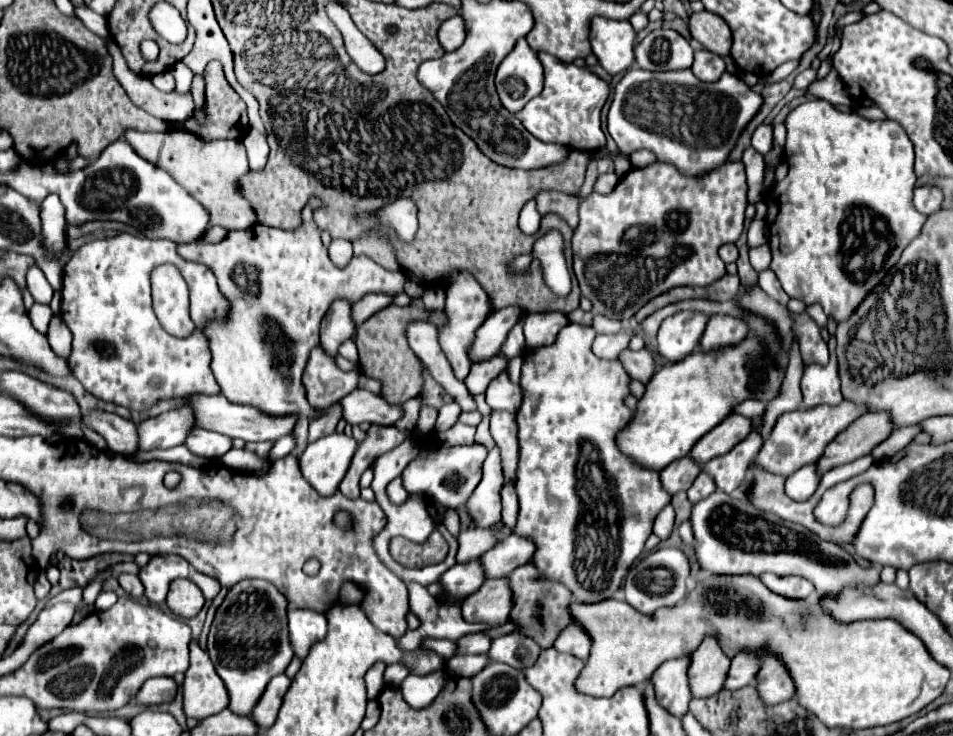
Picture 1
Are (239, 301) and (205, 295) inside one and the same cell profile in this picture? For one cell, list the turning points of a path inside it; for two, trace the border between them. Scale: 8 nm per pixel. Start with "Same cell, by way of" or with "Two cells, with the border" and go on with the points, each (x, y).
Two cells, with the border (208, 268), (210, 268), (211, 273), (214, 273), (221, 295), (227, 298), (228, 307), (227, 314), (223, 319), (211, 319), (206, 324)

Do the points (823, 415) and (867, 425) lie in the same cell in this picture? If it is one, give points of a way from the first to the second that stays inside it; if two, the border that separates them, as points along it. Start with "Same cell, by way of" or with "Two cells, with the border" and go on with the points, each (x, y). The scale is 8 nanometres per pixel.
Two cells, with the border (817, 463), (824, 455), (825, 449), (830, 445), (830, 442), (833, 442), (838, 437), (838, 434), (844, 432), (852, 422), (855, 422), (869, 411)

